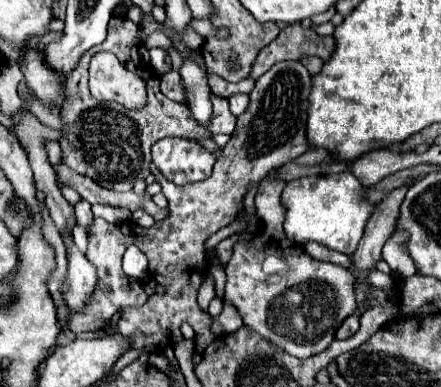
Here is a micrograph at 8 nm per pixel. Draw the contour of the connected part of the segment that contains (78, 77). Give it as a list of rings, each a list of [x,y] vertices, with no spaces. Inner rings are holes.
[[[112,17],[108,24],[107,36],[104,42],[94,46],[83,54],[83,60],[79,62],[79,68],[75,68],[71,80],[67,80],[67,98],[61,106],[61,156],[63,164],[75,170],[77,174],[89,176],[99,186],[117,190],[117,192],[129,192],[133,188],[133,182],[137,178],[149,176],[149,164],[151,164],[151,146],[169,136],[181,136],[200,140],[201,136],[207,136],[203,128],[199,128],[191,120],[191,112],[187,104],[173,102],[167,96],[163,96],[160,90],[160,80],[155,72],[149,72],[145,64],[141,64],[141,58],[135,58],[135,44],[137,44],[137,26],[124,17]],[[109,51],[117,54],[119,62],[141,76],[147,84],[147,104],[137,110],[125,110],[125,106],[105,106],[107,102],[97,102],[89,92],[89,62],[93,54]]]

